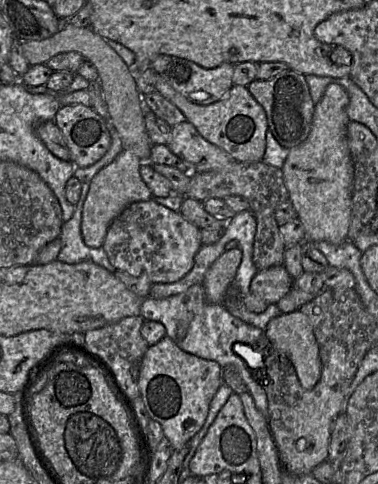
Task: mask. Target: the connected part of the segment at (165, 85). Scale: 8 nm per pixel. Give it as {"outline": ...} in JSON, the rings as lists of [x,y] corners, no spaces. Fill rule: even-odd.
{"outline":[[[160,74],[156,80],[156,91],[177,106],[204,139],[229,154],[234,161],[258,162],[262,160],[268,130],[267,117],[263,107],[250,94],[247,86],[233,85],[224,98],[209,105],[190,102]]]}

